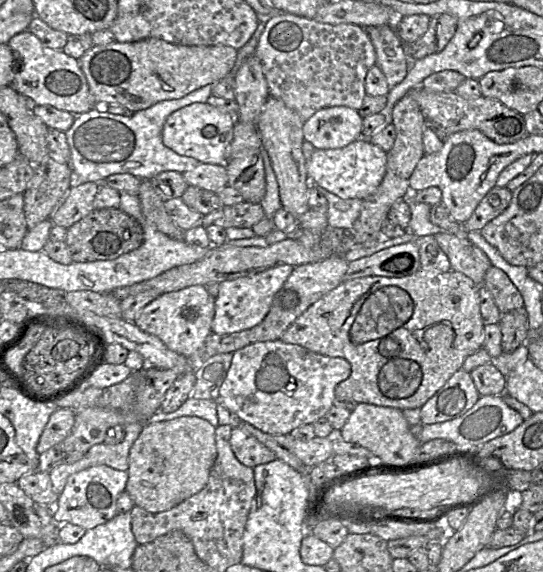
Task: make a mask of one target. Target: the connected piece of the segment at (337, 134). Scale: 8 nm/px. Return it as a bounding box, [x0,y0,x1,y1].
[303,106,362,149]

